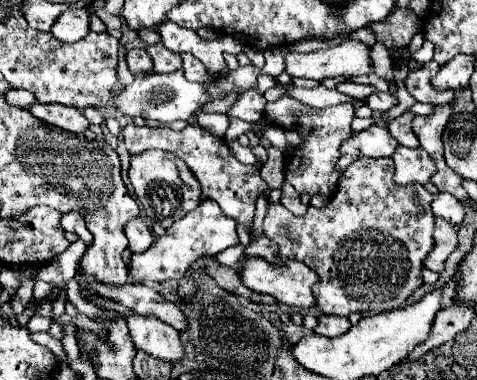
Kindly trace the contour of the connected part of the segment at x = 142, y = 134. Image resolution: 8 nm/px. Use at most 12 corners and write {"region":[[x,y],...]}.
{"region":[[198,124],[122,130],[130,154],[182,158],[202,194],[248,226],[244,258],[280,264],[278,246],[252,236],[254,202],[268,188]]}

